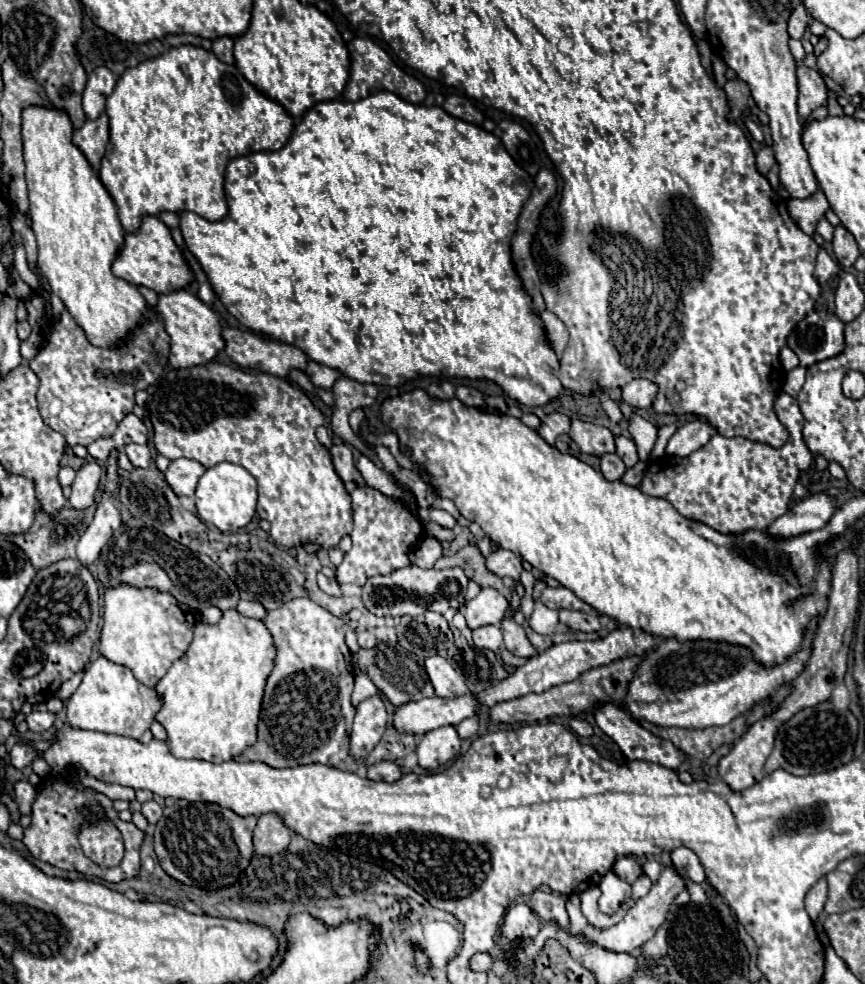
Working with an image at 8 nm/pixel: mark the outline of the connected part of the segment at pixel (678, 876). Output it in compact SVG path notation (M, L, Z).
M666 867L658 879L656 885L652 885L650 893L642 899L636 901L636 905L626 913L626 917L616 923L614 927L606 929L606 931L600 931L598 937L596 937L596 943L602 947L602 949L608 949L608 951L614 951L614 953L632 953L634 949L638 949L644 941L648 941L656 929L660 925L666 923L666 913L672 905L672 901L676 899L676 895L684 889L684 877L682 877L684 871L676 869L676 867Z

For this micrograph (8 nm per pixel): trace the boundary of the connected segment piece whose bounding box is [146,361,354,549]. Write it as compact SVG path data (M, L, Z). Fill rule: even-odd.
M210 361L206 365L196 365L196 367L188 367L188 369L170 369L158 383L152 399L148 401L146 405L148 409L148 417L152 421L152 427L154 427L154 447L160 455L168 457L168 459L178 459L178 457L188 457L188 459L194 459L194 461L200 461L204 467L214 467L216 463L222 463L222 461L230 461L230 463L236 463L236 465L242 465L244 469L248 469L254 479L258 481L258 503L256 503L256 513L260 515L260 519L266 519L272 527L270 527L270 537L278 543L278 545L284 545L284 547L296 547L296 545L306 545L306 543L316 543L324 549L330 549L330 547L336 547L338 541L344 537L344 535L350 535L352 533L352 499L350 499L350 493L346 491L344 483L340 481L338 473L334 471L334 465L332 465L332 457L330 457L330 451L320 445L320 441L316 439L314 431L318 425L322 425L324 417L322 413L314 407L314 403L310 401L310 397L296 385L292 385L290 381L286 379L280 379L276 375L270 375L270 373L256 373L256 371L244 371L240 367L230 367L230 365L224 365L224 363L218 363L218 361Z

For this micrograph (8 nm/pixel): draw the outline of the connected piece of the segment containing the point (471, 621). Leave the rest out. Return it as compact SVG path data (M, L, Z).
M482 589L476 599L466 601L462 605L462 615L470 629L478 629L484 625L500 625L504 613L508 609L508 601L496 589Z

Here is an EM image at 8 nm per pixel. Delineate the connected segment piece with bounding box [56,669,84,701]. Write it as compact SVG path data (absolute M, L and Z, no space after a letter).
M82 669L80 673L76 673L72 679L68 679L68 681L60 687L60 691L58 691L56 695L58 695L62 701L66 701L66 699L76 691L76 687L78 687L78 685L80 685L80 681L82 681L82 677L84 677L84 669Z

